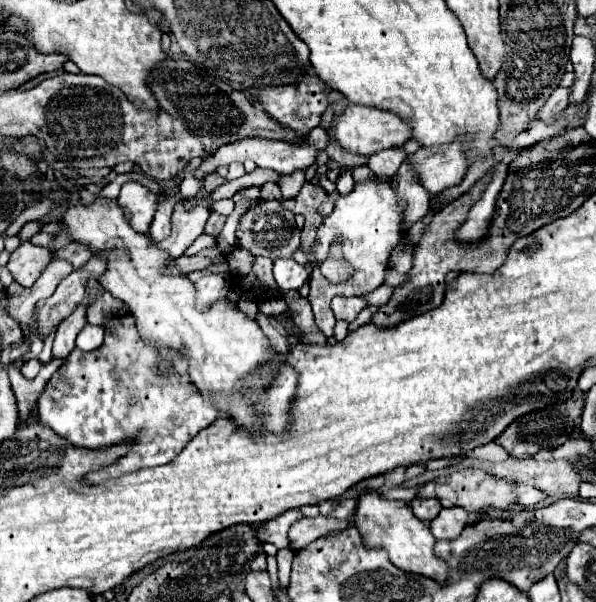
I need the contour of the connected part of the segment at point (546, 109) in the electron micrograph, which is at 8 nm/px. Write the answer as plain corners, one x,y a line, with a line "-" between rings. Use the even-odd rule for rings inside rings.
559,86
559,88
551,94
549,102
539,110
537,118
541,118
541,120
549,122
549,120
553,118
553,114
555,114
555,112
559,112
559,110
563,110
567,104
569,104
569,88

